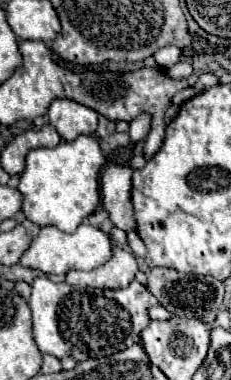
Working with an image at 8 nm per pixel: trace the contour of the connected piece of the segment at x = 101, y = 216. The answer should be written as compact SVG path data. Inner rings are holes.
M97 207L97 209L95 209L95 213L91 213L91 215L87 217L87 223L91 223L91 225L93 225L93 227L97 227L97 229L101 229L103 233L109 233L109 231L111 231L111 227L113 227L113 223L109 221L107 211L103 211L101 207Z

